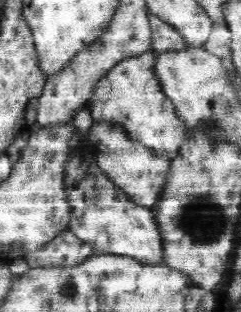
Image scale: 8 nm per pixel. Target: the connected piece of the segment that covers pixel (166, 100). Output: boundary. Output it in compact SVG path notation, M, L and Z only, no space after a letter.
M149 49L117 62L99 79L86 107L92 114L96 126L111 121L131 138L140 140L147 148L172 159L186 139L185 125L177 116L172 100L164 93L161 79L156 73L159 55L157 51Z

